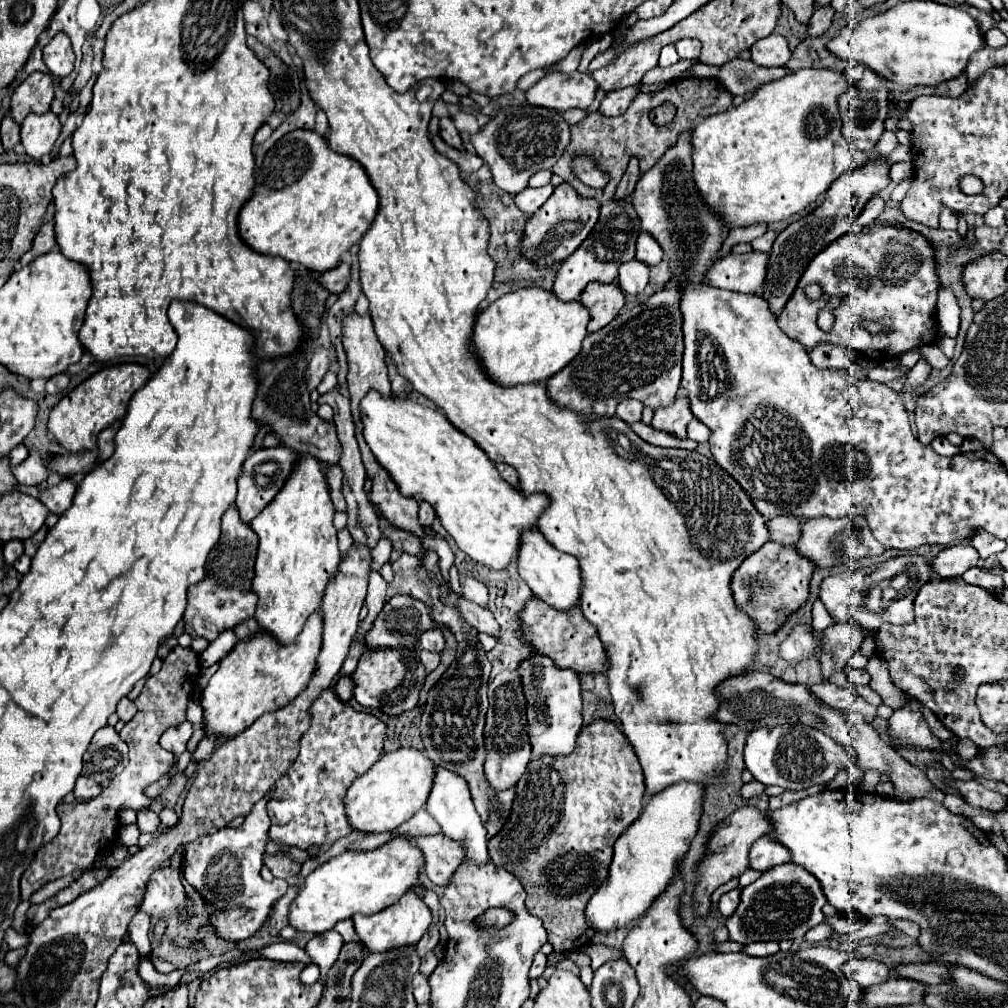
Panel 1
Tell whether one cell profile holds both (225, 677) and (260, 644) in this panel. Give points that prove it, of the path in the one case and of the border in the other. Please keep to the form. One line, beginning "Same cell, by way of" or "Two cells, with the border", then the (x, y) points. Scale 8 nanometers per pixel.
Same cell, by way of (232, 678)

